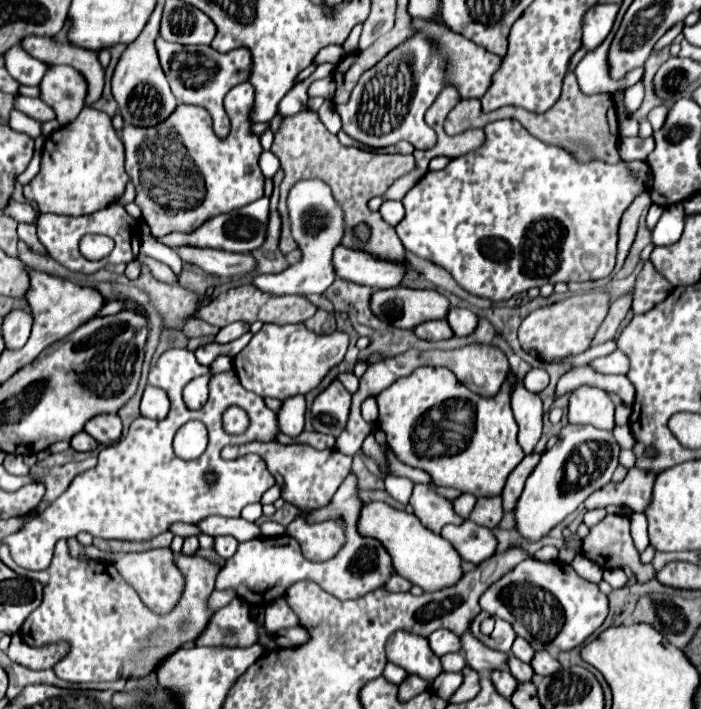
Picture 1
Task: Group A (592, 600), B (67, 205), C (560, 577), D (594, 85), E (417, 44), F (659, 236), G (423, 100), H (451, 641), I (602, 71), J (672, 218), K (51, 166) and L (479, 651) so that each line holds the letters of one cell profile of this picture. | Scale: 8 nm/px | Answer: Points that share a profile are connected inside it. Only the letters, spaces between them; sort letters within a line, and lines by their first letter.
A C
B K
D I
E G
F J
H
L

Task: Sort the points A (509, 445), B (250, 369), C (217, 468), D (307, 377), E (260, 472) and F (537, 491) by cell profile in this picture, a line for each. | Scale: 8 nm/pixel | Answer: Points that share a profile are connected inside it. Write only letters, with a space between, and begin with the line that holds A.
A
B D
C E
F

